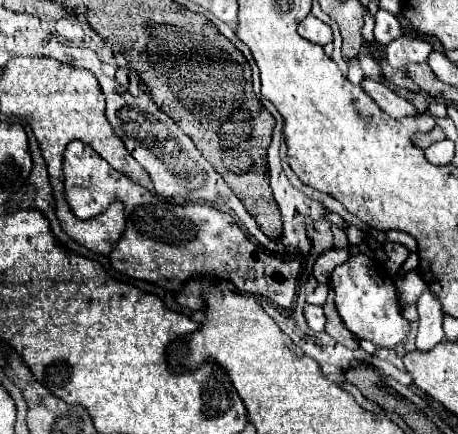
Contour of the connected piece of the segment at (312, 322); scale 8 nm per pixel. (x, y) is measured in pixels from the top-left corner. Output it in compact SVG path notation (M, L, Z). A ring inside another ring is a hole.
M305 305L305 317L307 317L307 325L313 331L325 331L325 315L323 315L323 307L319 305Z

